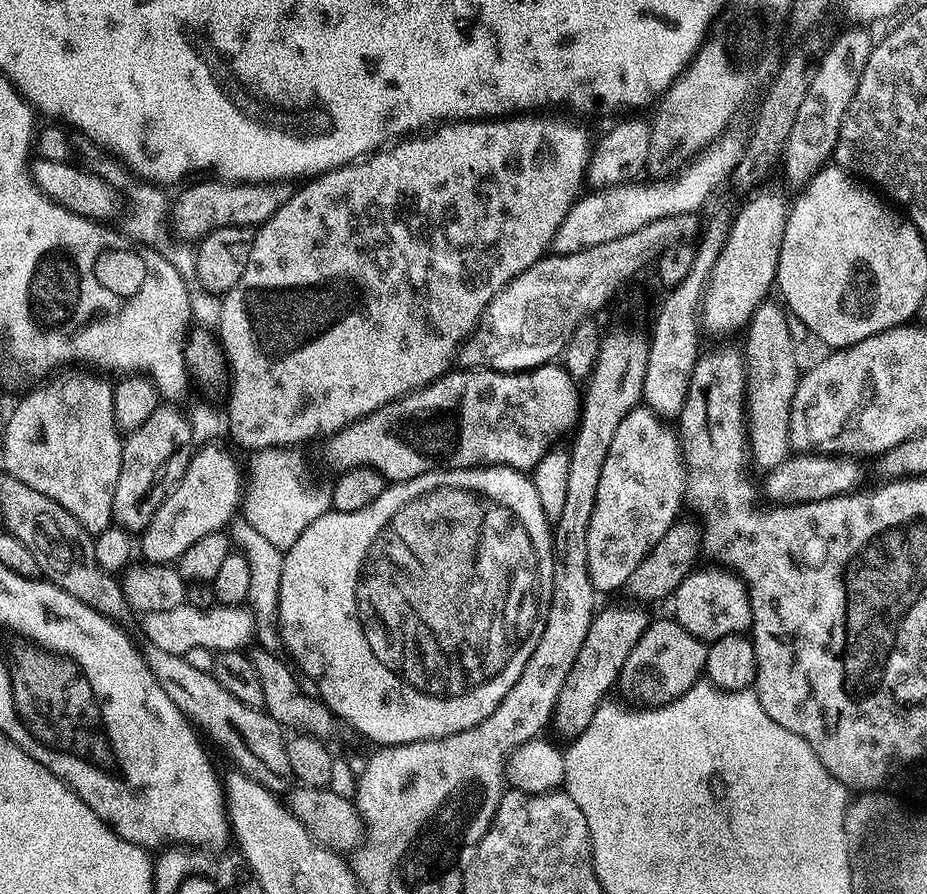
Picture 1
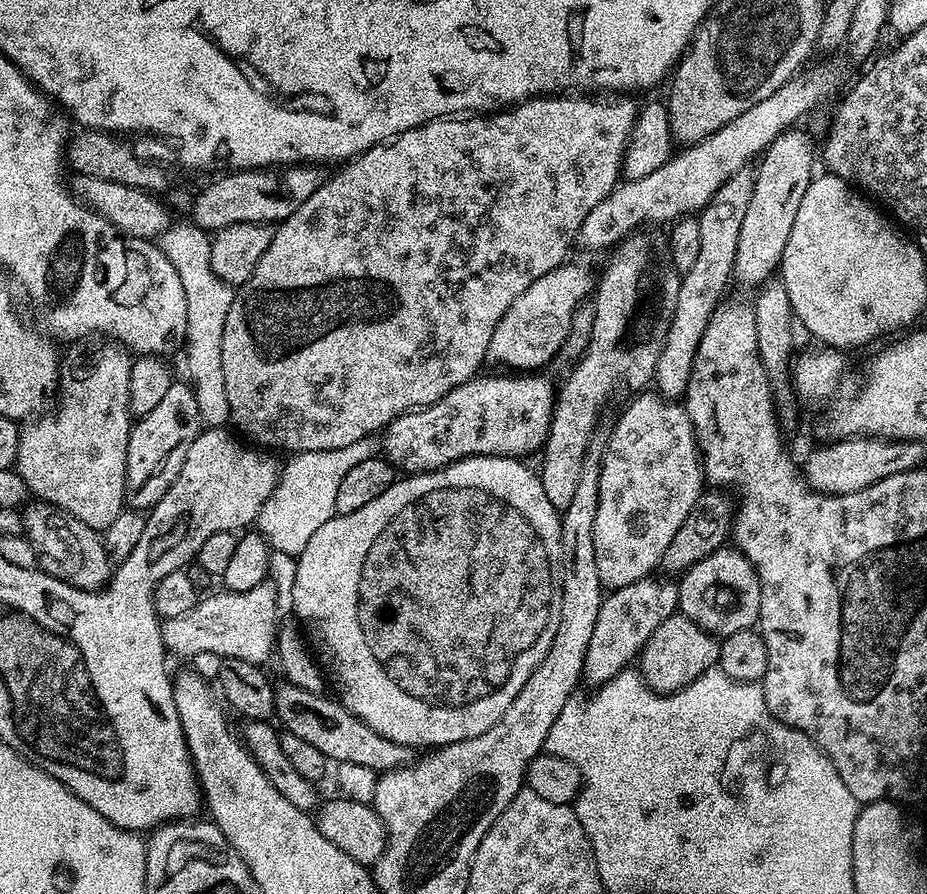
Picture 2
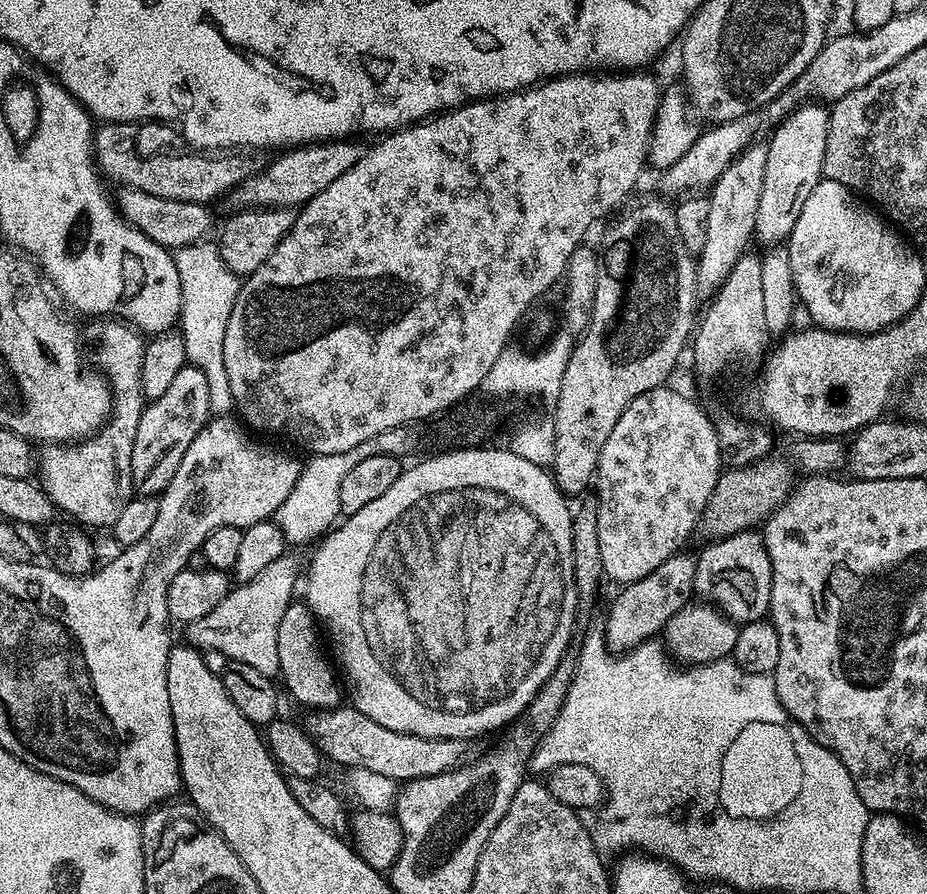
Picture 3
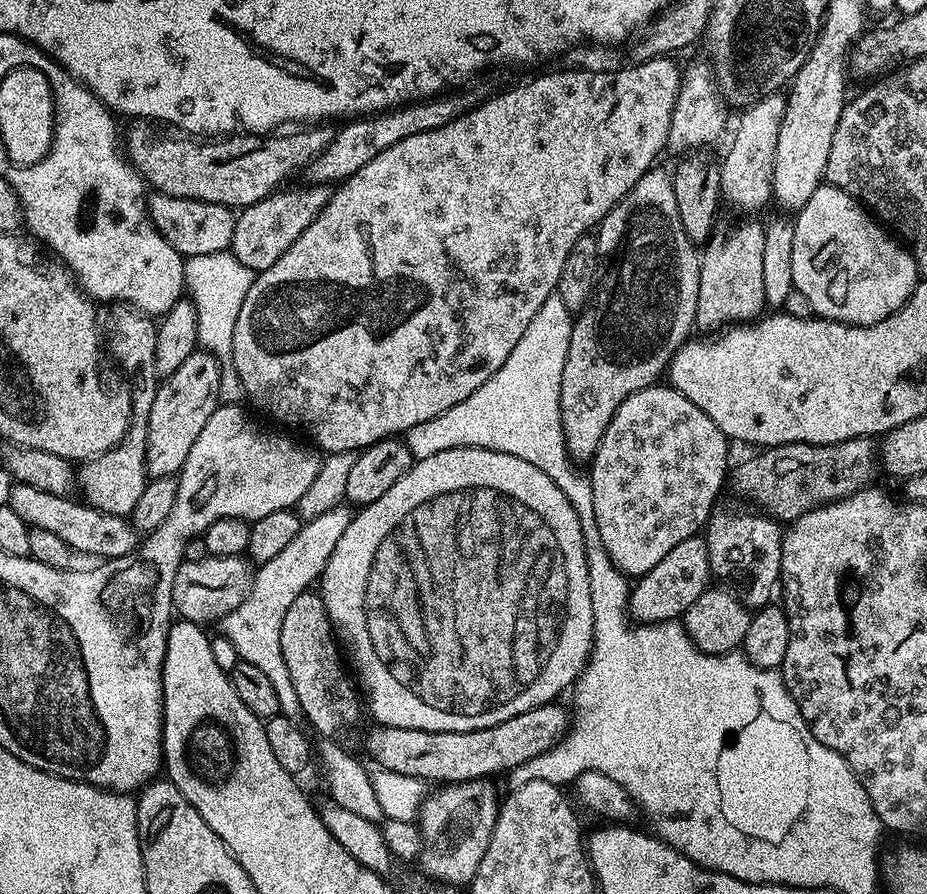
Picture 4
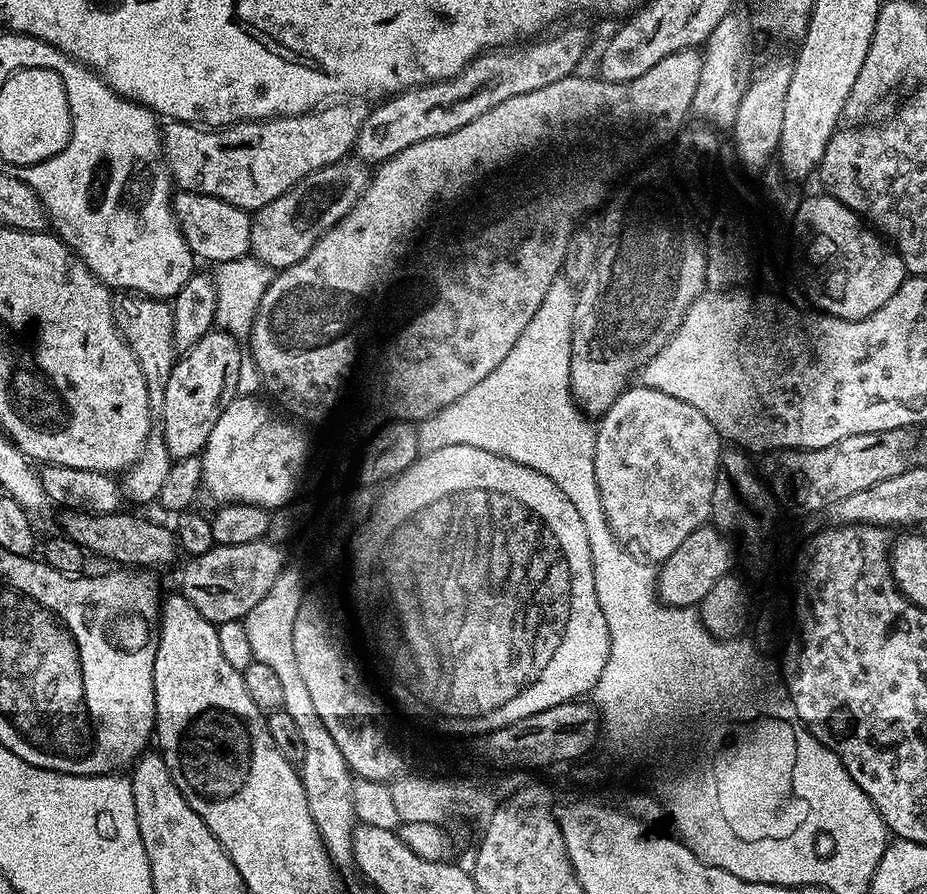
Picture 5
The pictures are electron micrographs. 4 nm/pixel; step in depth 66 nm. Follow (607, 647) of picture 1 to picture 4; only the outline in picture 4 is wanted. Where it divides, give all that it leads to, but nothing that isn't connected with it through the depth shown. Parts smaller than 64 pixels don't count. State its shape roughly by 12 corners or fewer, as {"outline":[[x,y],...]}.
{"outline":[[678,542],[631,585],[633,621],[683,617],[710,587],[708,542]]}

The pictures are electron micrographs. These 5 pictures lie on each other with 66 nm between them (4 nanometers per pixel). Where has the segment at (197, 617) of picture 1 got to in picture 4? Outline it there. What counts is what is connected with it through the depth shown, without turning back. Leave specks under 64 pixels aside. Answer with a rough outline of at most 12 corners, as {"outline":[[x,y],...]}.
{"outline":[[353,515],[301,523],[255,569],[242,606],[219,621],[239,659],[274,682],[283,715],[301,711],[282,618],[319,581]]}

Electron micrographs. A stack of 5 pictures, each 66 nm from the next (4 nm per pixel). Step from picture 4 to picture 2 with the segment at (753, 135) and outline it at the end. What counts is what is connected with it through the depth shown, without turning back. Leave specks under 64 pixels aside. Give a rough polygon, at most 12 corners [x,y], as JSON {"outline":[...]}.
{"outline":[[753,173],[698,213],[702,247],[680,279],[654,388],[680,398],[725,299]]}

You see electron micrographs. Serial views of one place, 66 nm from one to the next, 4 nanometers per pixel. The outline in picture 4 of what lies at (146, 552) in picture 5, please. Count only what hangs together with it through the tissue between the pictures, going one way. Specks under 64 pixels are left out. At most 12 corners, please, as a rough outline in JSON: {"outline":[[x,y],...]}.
{"outline":[[19,482],[6,500],[29,529],[105,561],[136,551],[125,517]]}

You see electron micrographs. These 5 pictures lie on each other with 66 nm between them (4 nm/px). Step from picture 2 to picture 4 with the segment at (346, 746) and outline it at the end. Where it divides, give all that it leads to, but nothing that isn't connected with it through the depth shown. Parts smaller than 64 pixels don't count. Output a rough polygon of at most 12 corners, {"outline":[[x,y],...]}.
{"outline":[[560,702],[465,732],[376,728],[381,769],[432,786],[492,778],[553,748]]}

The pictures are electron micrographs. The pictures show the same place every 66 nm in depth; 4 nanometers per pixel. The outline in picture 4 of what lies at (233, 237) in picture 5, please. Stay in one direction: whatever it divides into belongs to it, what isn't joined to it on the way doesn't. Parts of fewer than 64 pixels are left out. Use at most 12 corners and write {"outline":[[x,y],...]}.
{"outline":[[156,192],[152,224],[181,256],[231,247],[236,216],[220,203]]}

